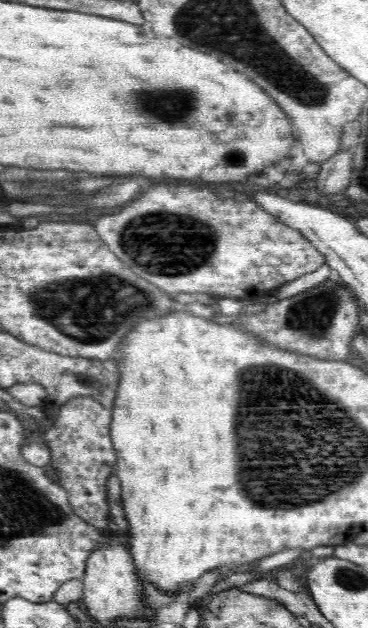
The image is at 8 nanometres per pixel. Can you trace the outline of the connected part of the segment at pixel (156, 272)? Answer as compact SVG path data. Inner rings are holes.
M194 183L190 185L156 185L152 189L147 189L140 198L133 200L133 203L122 208L119 213L108 215L108 217L100 217L96 221L96 231L100 239L104 241L112 253L116 254L136 275L142 279L154 284L170 295L178 293L210 293L210 295L220 295L220 298L236 295L236 299L246 301L246 299L260 299L266 297L270 291L278 289L280 285L294 281L306 273L316 271L318 267L322 267L325 263L325 257L320 253L312 242L308 241L299 230L293 230L291 226L280 222L276 217L268 215L264 208L257 207L252 200L238 201L237 199L224 199L220 195L216 195L212 189L206 187L194 187Z

